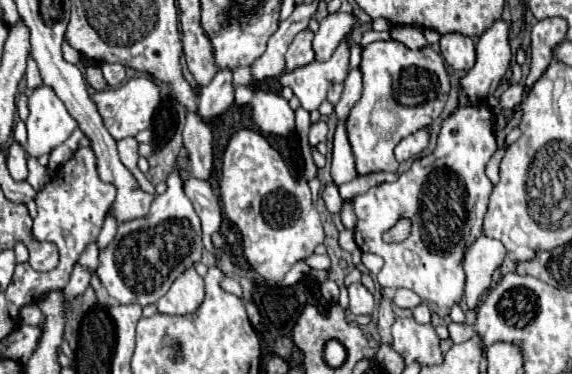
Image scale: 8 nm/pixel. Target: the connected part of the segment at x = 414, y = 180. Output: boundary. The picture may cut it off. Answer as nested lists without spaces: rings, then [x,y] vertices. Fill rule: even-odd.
[[[479,100],[475,106],[459,106],[443,122],[437,148],[431,156],[415,160],[413,166],[407,172],[403,172],[397,182],[373,186],[367,192],[357,194],[353,198],[353,208],[357,214],[357,226],[355,226],[357,246],[361,248],[361,252],[379,254],[385,260],[381,272],[377,274],[381,288],[387,288],[387,290],[389,288],[411,288],[439,316],[447,316],[451,306],[463,298],[463,284],[465,284],[463,254],[473,242],[471,230],[475,226],[475,220],[479,220],[477,204],[481,204],[481,200],[487,200],[483,198],[483,192],[481,192],[481,172],[485,172],[487,162],[497,150],[493,122],[495,122],[495,116],[483,100]],[[399,216],[407,216],[411,220],[413,224],[411,236],[401,244],[385,244],[381,240],[381,234],[387,228],[391,228]]]

